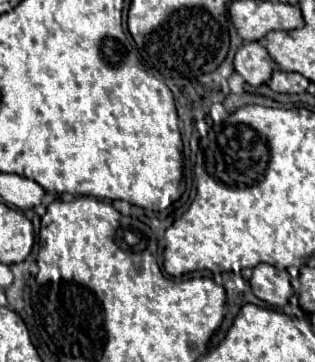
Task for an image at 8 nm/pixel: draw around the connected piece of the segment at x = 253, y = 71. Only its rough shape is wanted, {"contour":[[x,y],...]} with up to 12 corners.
{"contour":[[261,42],[243,44],[235,70],[251,86],[273,72]]}

